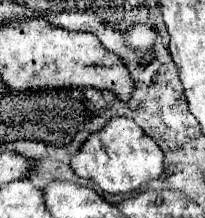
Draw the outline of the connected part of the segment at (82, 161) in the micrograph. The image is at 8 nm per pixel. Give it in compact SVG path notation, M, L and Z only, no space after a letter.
M114 116L102 130L92 132L72 156L72 170L80 178L88 178L98 184L100 190L108 194L126 194L138 190L152 178L158 178L162 172L162 150L154 144L142 128L124 116Z

